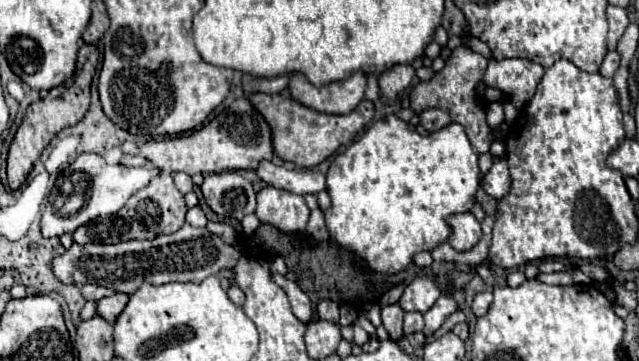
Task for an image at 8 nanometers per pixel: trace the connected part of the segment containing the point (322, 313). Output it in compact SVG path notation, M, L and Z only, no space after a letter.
M321 300L317 312L321 320L331 320L331 322L339 320L339 306L333 300Z

